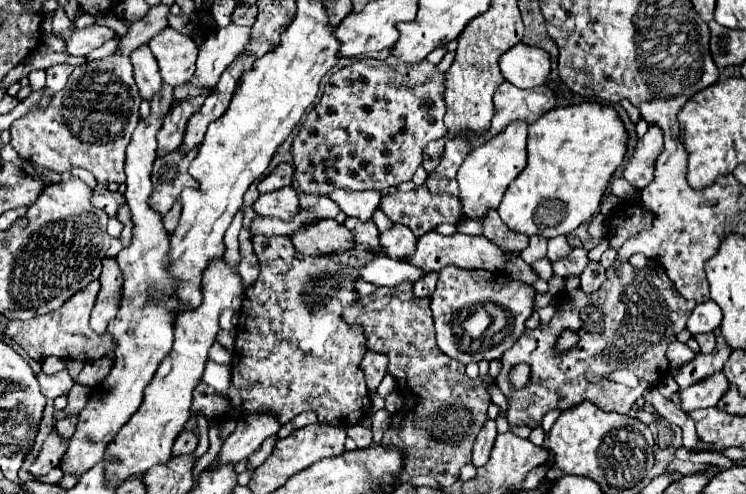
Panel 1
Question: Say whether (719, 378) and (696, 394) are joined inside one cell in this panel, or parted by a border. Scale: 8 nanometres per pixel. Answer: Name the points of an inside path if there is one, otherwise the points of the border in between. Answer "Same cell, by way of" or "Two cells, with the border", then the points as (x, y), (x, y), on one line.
Same cell, by way of (692, 393)

